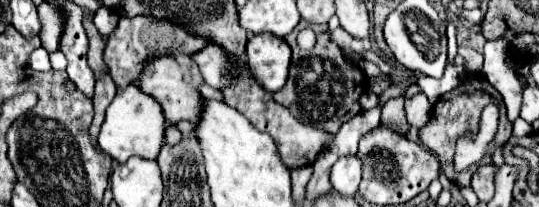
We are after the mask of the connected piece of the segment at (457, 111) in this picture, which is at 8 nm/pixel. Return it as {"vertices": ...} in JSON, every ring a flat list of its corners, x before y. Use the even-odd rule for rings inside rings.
{"vertices":[[474,76,472,80,466,78,452,94,446,94,440,102,444,102,444,106,440,106,440,110,434,110,432,120,420,130,420,138,422,138,422,146,432,150,438,158,440,158,440,166,444,170,444,174,448,178,454,178,458,184,468,186,470,184,470,176,474,170,466,170,466,172,456,172,454,170,454,148,456,148,456,140,462,136,464,130,468,130,468,126,476,126,480,122,480,114,484,110,484,106,488,105,490,98,494,98,496,102,502,102,502,96,498,90,494,90,484,78,480,80,478,76]]}

